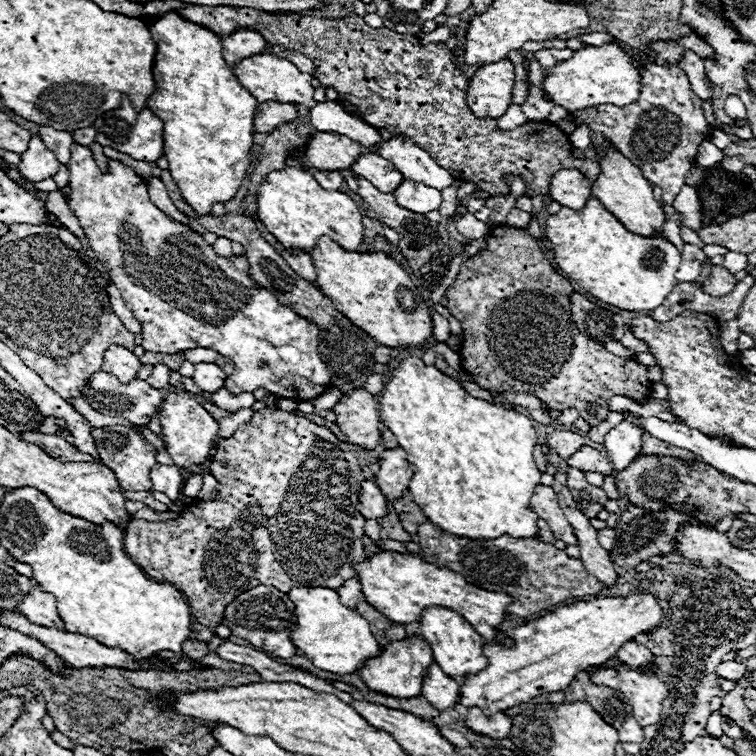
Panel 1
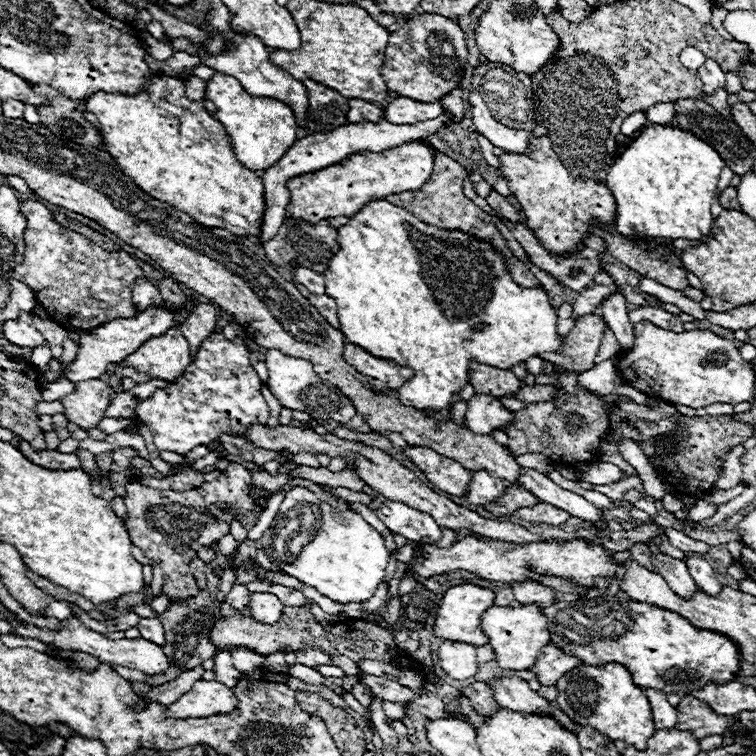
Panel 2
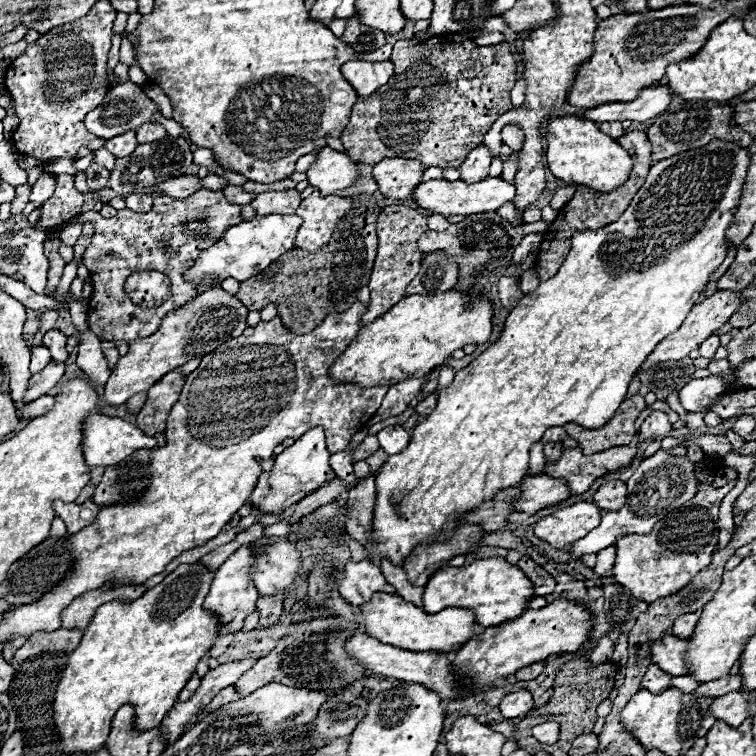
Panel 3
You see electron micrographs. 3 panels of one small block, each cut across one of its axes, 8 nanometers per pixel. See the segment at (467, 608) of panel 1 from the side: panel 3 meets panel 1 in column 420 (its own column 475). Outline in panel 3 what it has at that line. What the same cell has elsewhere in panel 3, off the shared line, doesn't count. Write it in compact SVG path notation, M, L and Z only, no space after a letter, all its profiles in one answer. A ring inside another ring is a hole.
M486 558L474 560L470 566L462 568L444 566L436 570L426 584L424 612L436 614L450 606L468 608L476 614L480 626L490 628L518 618L518 614L526 610L530 598L534 598L534 586L518 566L508 564L504 558Z

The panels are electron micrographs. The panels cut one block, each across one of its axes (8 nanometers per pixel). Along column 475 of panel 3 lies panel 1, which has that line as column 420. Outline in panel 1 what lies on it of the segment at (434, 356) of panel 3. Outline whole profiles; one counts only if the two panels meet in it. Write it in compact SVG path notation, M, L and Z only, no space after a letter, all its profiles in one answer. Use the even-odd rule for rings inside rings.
M320 238L310 258L318 272L316 286L320 286L350 322L366 330L380 346L416 346L432 336L434 324L428 306L420 290L394 258L386 258L386 254L346 252L330 238Z

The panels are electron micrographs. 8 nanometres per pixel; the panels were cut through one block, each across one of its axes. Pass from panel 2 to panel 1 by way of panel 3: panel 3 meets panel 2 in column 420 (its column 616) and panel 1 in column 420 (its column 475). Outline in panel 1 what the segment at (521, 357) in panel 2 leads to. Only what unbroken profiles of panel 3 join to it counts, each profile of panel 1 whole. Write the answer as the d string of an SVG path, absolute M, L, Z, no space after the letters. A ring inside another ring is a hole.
M412 356L404 358L392 372L378 402L382 422L398 438L406 460L412 464L414 476L408 490L434 526L452 536L470 540L494 540L504 534L512 538L538 538L538 514L528 508L530 496L540 484L540 470L532 458L538 434L526 414L472 398L456 380Z

